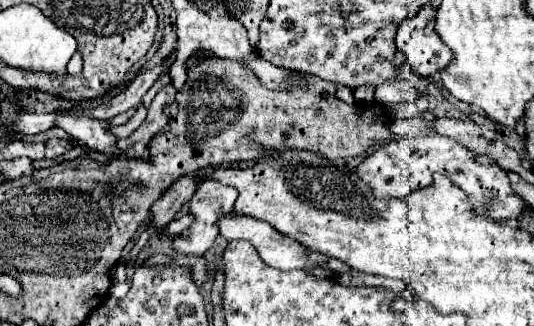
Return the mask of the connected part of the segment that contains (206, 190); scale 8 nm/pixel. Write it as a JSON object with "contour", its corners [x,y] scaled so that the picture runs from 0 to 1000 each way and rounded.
{"contour":[[[397,549],[378,555],[371,586],[356,610],[356,647],[367,672],[333,733],[326,733],[322,758],[330,764],[330,776],[382,782],[408,721],[408,666],[419,653],[434,653],[442,604],[442,574],[427,574]]]}

